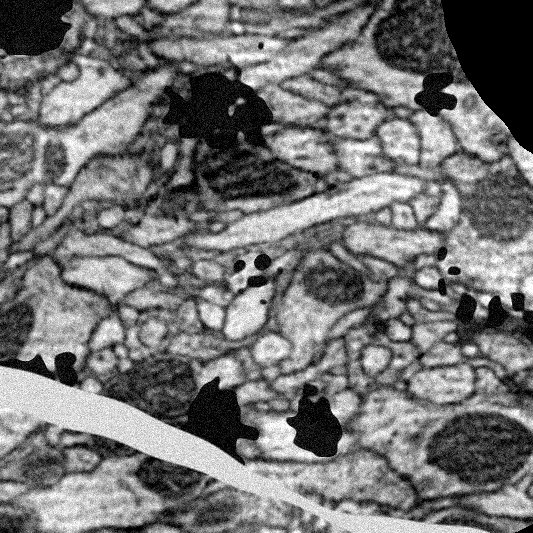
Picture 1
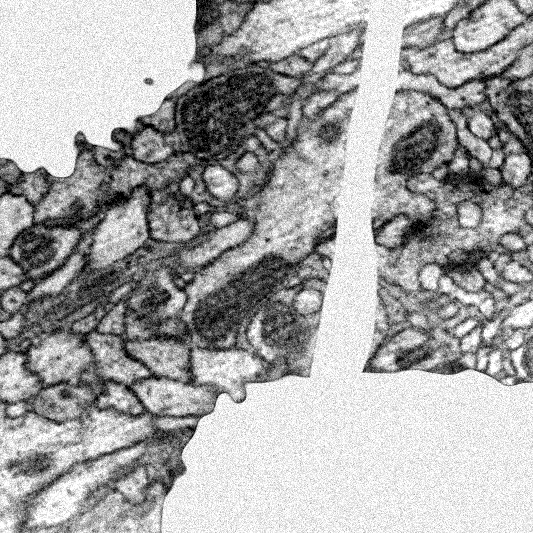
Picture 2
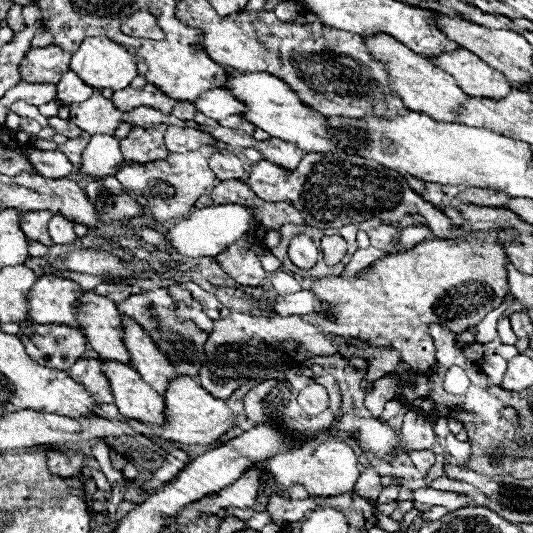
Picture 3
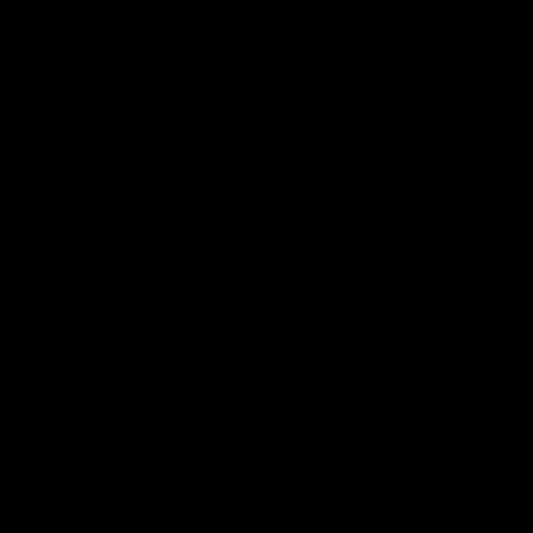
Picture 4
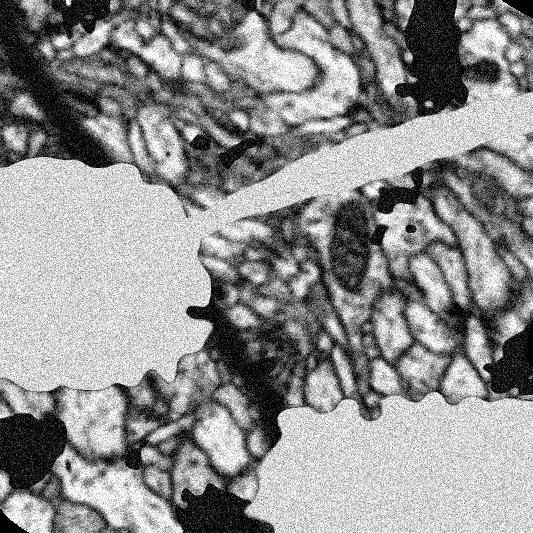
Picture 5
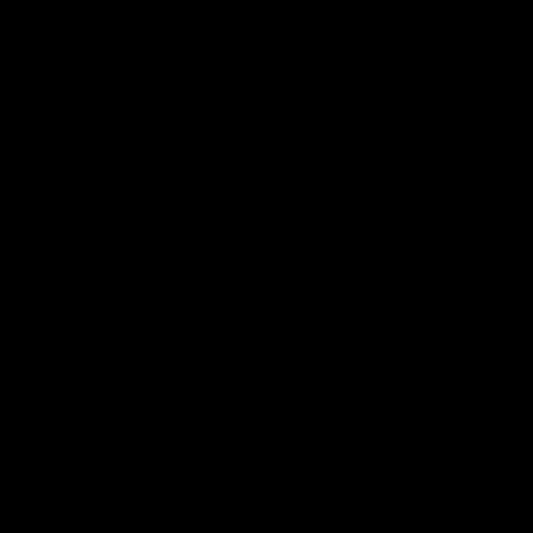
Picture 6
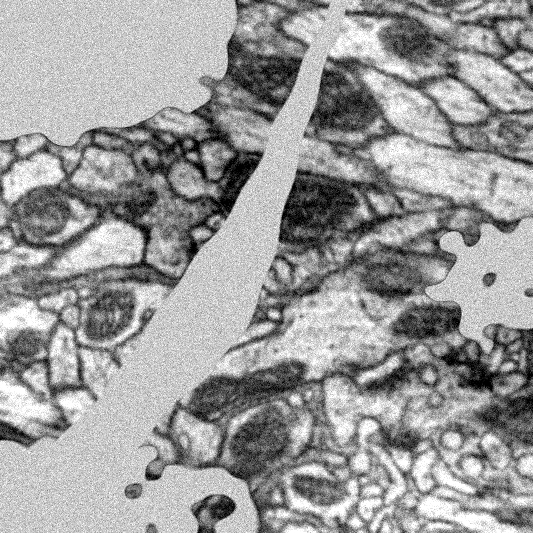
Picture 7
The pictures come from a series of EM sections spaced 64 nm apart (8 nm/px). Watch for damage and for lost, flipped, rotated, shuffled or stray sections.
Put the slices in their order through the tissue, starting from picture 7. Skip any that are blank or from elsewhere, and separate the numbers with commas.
7, 2, 3, 1, 5

